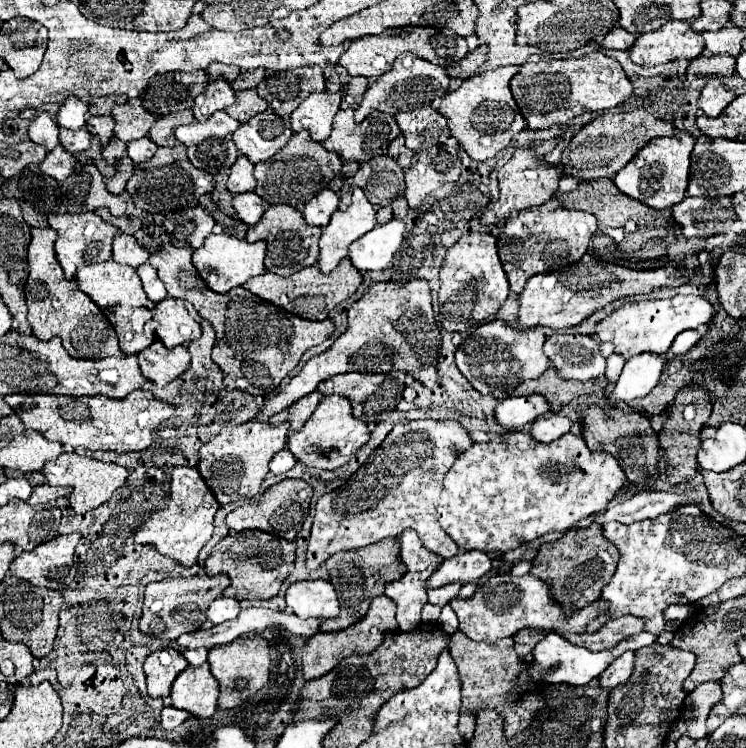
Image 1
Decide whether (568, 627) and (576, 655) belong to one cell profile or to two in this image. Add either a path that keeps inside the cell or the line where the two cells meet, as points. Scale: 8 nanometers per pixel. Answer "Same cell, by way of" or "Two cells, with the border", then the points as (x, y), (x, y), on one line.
Two cells, with the border (553, 631), (561, 634), (566, 640), (593, 651), (609, 650), (611, 647), (617, 646), (618, 642), (621, 642), (624, 638), (627, 638), (627, 635)

